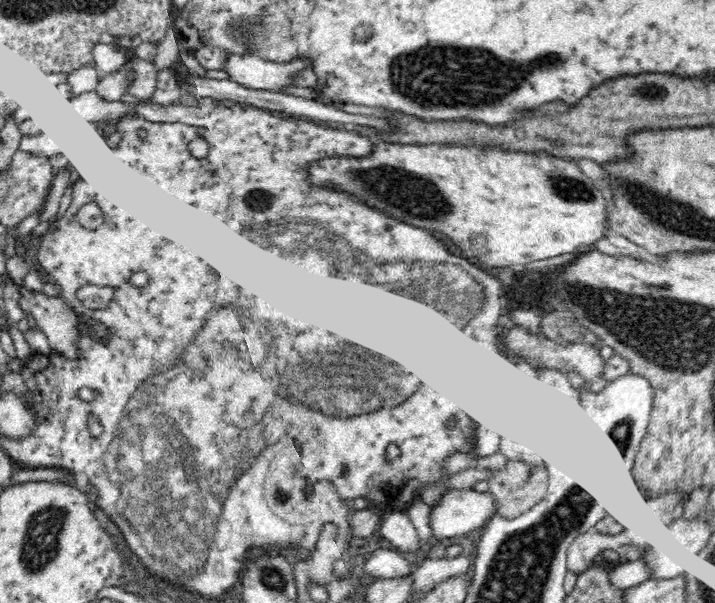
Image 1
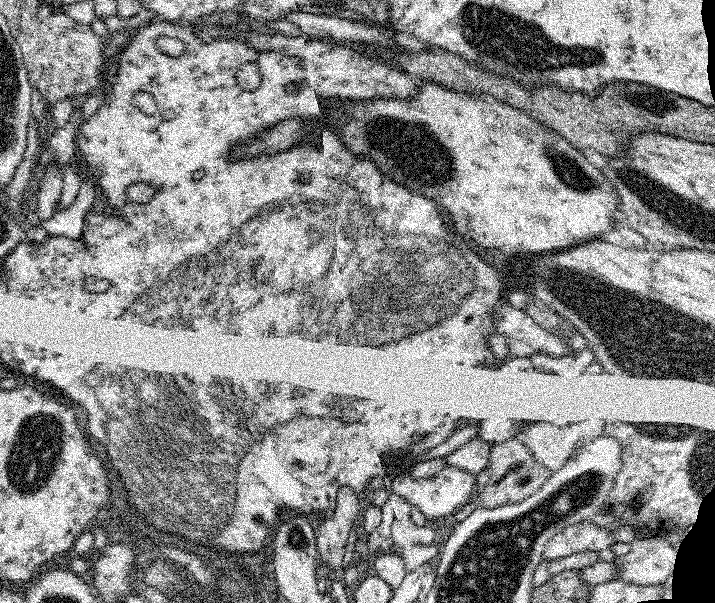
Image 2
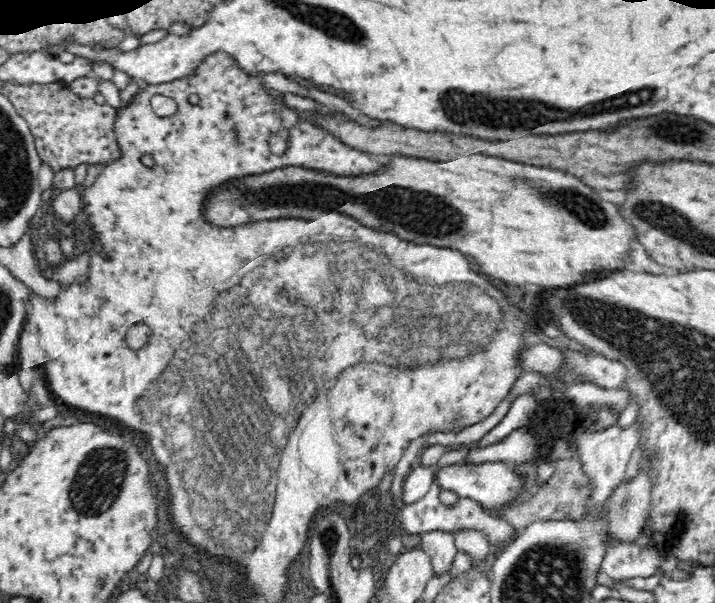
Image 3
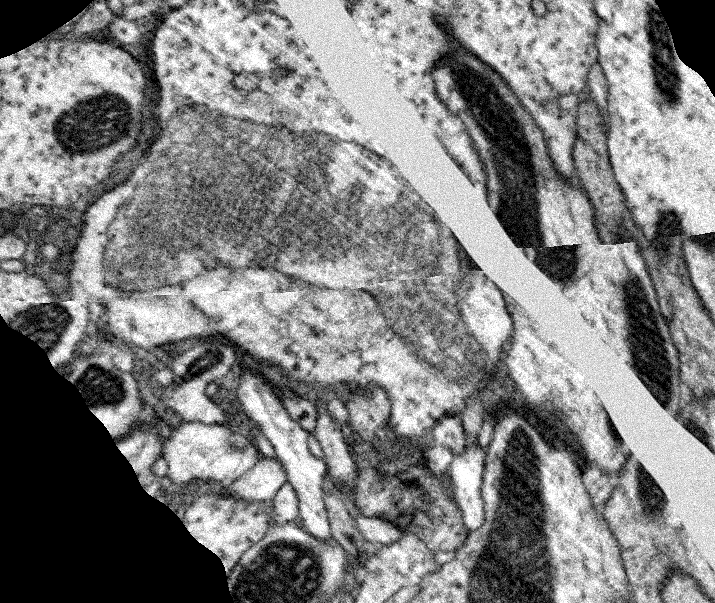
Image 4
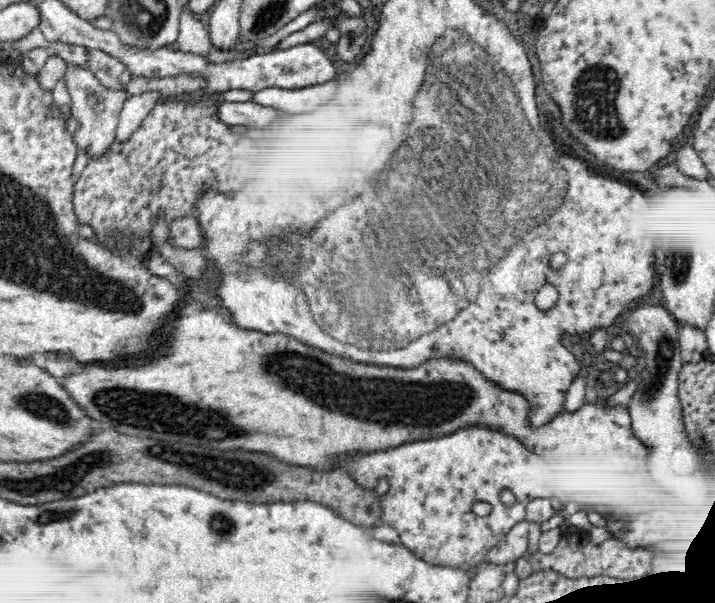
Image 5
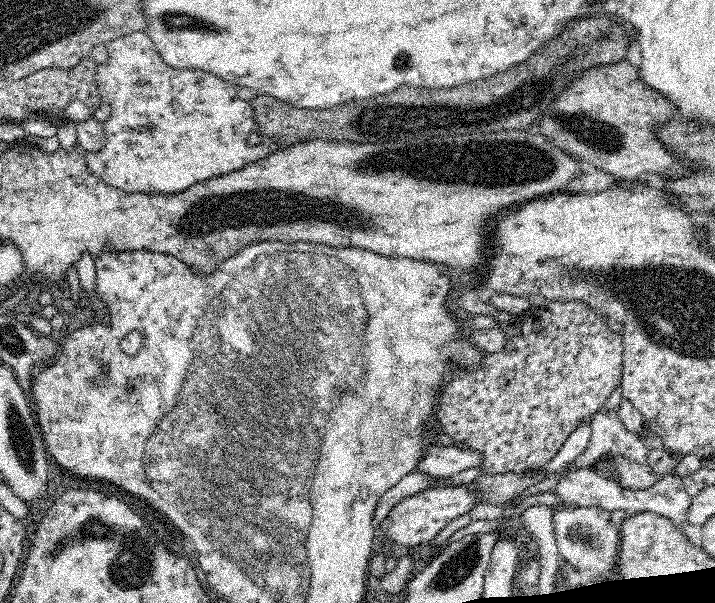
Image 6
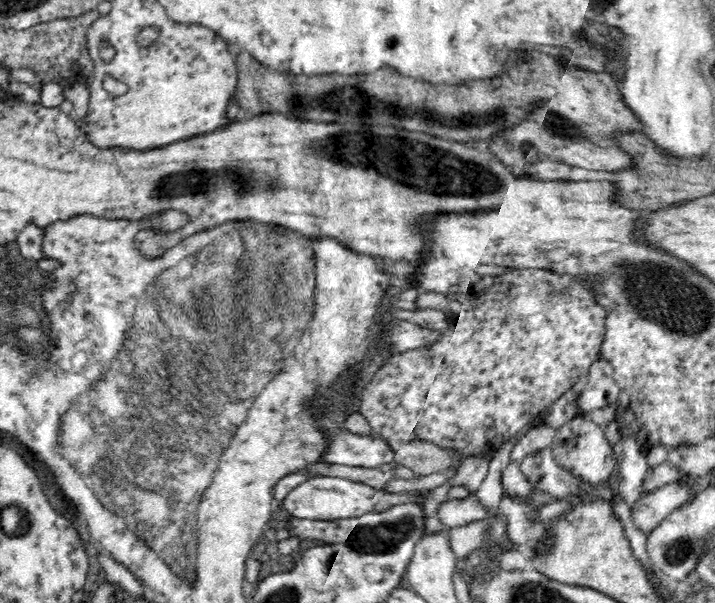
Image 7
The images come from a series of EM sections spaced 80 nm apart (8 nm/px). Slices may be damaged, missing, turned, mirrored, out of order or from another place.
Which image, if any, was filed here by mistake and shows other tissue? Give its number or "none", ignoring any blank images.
none

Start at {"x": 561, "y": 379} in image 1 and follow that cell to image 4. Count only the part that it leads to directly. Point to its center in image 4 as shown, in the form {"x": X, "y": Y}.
{"x": 408, "y": 560}

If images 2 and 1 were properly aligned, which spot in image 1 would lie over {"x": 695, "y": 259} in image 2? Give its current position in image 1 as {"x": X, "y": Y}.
{"x": 674, "y": 251}

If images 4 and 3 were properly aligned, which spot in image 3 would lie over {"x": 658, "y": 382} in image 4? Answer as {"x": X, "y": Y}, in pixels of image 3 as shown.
{"x": 574, "y": 202}

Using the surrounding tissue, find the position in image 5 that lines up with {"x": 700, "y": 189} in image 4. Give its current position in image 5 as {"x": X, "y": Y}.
{"x": 239, "y": 568}

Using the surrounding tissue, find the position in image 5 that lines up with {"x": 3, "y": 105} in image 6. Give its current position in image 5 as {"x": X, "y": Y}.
{"x": 616, "y": 553}

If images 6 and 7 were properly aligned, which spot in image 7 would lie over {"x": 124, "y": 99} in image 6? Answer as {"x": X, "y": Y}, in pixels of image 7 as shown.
{"x": 120, "y": 57}

